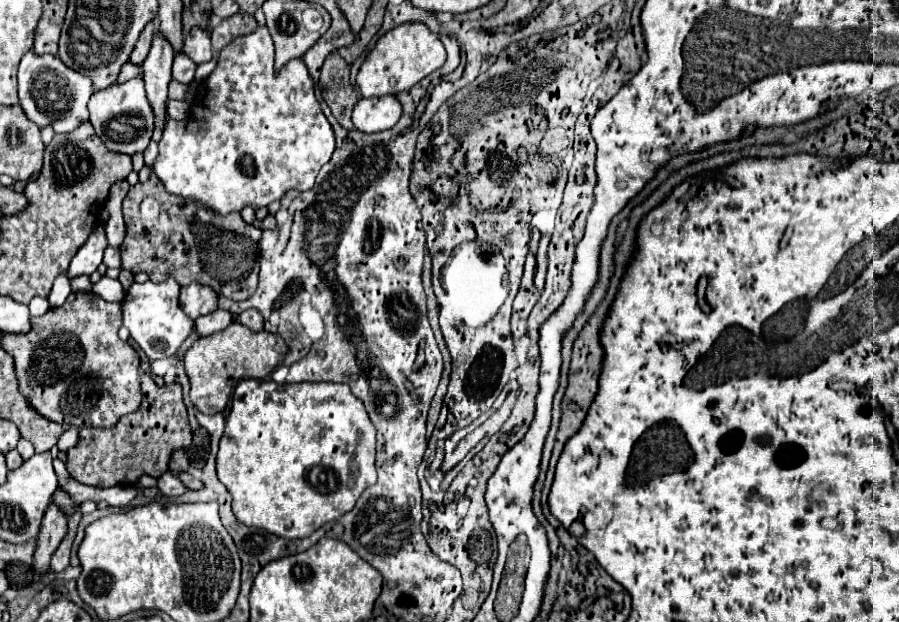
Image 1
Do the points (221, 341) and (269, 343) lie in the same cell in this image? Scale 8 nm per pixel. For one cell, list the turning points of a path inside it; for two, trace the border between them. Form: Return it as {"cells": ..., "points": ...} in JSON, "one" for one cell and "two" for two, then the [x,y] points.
{"cells":"one","points":[[248,354]]}

